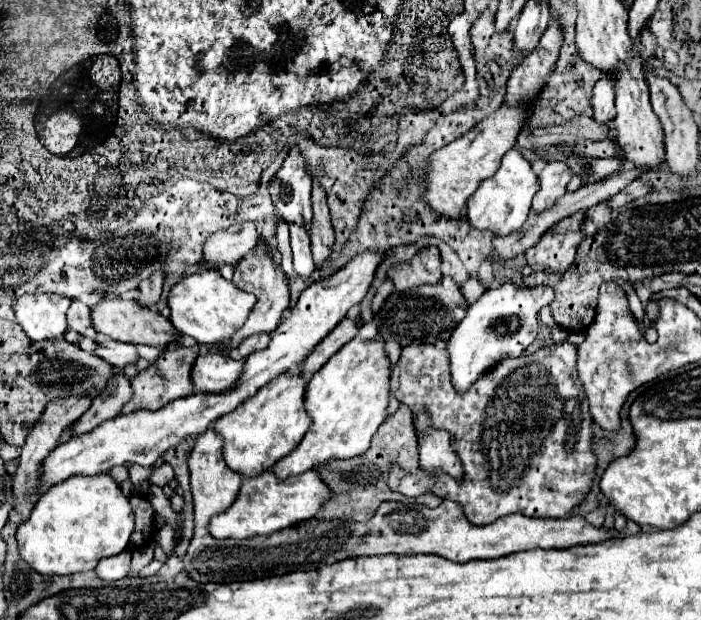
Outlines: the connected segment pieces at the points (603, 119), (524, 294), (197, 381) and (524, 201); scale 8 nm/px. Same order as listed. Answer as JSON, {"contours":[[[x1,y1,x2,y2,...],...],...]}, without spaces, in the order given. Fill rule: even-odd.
{"contours":[[[608,75,604,79,600,79,594,87,592,109,594,109,594,119,598,123,610,123,616,115,616,111,614,111,614,81]],[[502,283,500,287,488,289,474,305,470,305,466,317,448,341,450,363,460,363,460,369,452,369,454,387,462,393,504,357,522,355,522,351,536,339,540,309,550,305,552,299,554,289,546,285,518,287,516,283]],[[206,351,200,353,192,365,192,383,194,389,198,391,208,391,208,393,220,393,230,389,242,373,242,363,214,353]],[[512,149,502,157,500,169,490,179,482,181,482,185,470,197,466,207,466,217,474,227,482,231,492,231,494,235,508,235,524,225,530,213,532,197,538,189,540,189,538,175,532,171,530,161,526,161,526,157,520,151]]]}

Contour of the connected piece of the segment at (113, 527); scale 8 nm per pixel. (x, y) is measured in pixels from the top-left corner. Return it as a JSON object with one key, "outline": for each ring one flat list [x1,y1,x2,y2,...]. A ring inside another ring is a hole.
{"outline":[[108,473,94,477,78,475,42,493,28,521,18,527,18,549,20,557,44,575,86,573,98,565,98,577,104,581,116,581,126,577,130,571,132,553,126,547,132,531,134,511,120,489,120,483]]}

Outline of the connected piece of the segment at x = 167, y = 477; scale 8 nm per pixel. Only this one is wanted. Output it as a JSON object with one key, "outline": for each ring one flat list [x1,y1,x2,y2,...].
{"outline":[[164,462,161,466,155,468,149,477,149,483,163,487,175,477,174,471,170,464]]}

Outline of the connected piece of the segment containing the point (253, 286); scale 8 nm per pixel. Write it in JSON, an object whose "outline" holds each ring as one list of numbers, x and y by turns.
{"outline":[[260,241,258,247,254,247,250,253,246,253,238,263,236,263,236,269,234,269,234,283,242,289,242,291,248,291,248,293,254,293,256,295,256,305,246,321,246,325,242,329,238,329,238,333,234,335,234,345,230,345,230,349,234,349,238,345,238,341,242,341,244,337,248,335,254,335,254,333,272,333,278,323,280,323,280,317,282,313,288,309,290,305,290,289,288,289,288,277,276,269,276,257,274,257,274,251,276,251,276,245,268,243,268,241]]}

